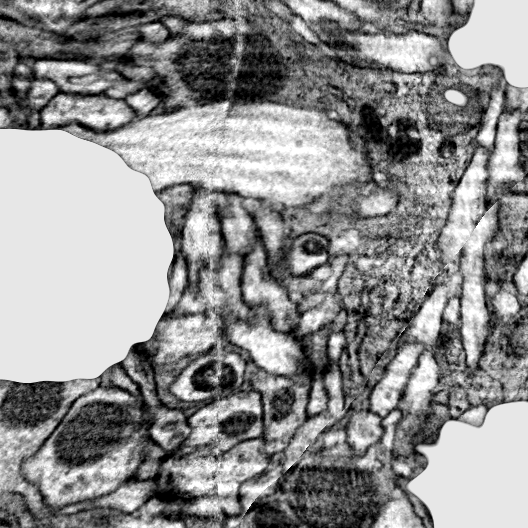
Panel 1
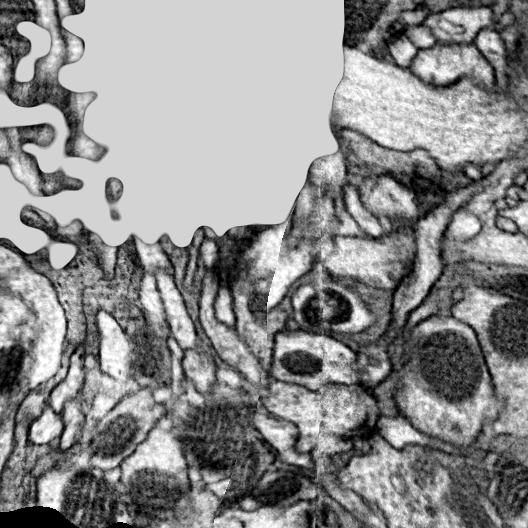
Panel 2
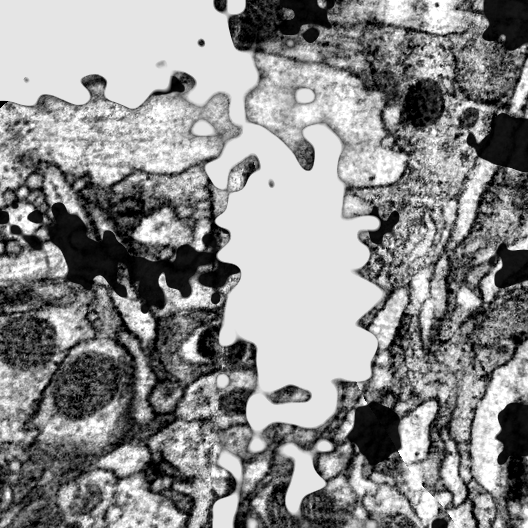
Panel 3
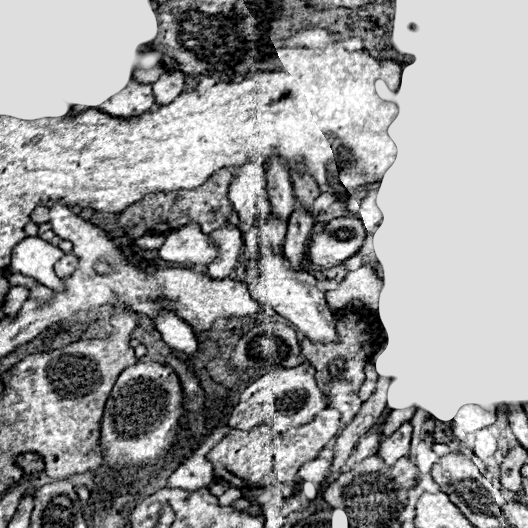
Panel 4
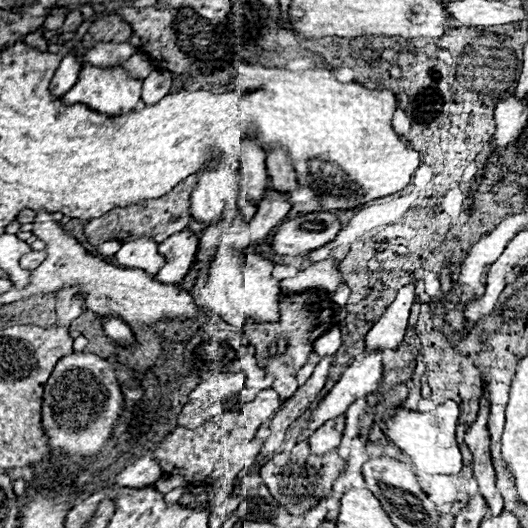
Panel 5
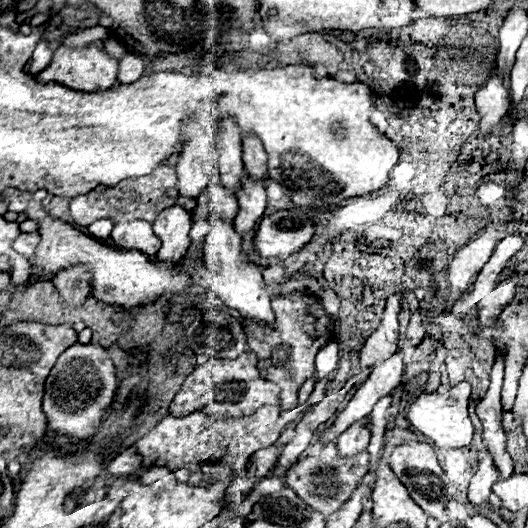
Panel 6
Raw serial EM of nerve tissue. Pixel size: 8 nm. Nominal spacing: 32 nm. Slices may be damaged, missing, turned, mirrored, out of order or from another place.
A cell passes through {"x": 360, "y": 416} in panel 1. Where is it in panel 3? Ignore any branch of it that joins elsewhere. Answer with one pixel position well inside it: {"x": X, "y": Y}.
{"x": 332, "y": 463}

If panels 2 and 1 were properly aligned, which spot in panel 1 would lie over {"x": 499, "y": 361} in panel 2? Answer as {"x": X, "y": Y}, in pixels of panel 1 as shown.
{"x": 42, "y": 427}

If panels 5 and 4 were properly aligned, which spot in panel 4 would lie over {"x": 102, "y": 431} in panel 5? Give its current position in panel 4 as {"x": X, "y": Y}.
{"x": 159, "y": 434}

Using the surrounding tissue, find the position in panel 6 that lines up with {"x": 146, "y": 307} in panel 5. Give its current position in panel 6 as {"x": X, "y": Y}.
{"x": 148, "y": 288}

